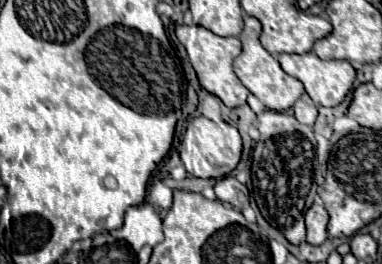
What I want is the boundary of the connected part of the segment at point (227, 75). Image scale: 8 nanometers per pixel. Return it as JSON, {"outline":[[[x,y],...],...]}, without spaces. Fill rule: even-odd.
{"outline":[[[184,24],[176,26],[176,36],[182,42],[182,46],[186,48],[190,64],[196,70],[200,84],[210,94],[218,96],[228,108],[236,108],[236,106],[246,104],[248,90],[242,86],[242,82],[238,80],[238,76],[232,70],[232,60],[240,54],[240,40],[238,38],[232,38],[232,36],[222,38],[222,36],[216,36],[210,30],[202,28],[202,26],[194,26],[194,24],[192,26],[184,26]]]}

